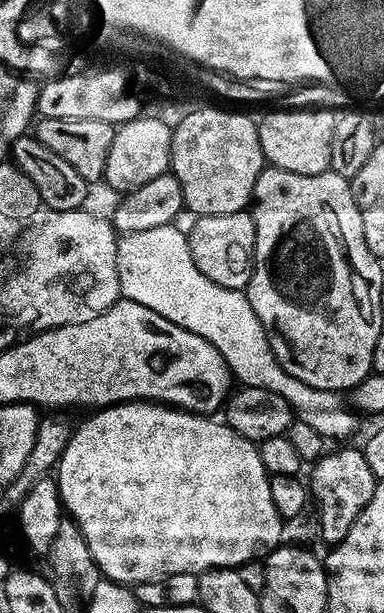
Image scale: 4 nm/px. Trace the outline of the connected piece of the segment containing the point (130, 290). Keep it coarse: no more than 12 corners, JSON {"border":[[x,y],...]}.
{"border":[[177,225],[124,234],[121,297],[217,347],[242,386],[284,396],[327,440],[341,393],[276,360],[252,304],[204,276]]}

